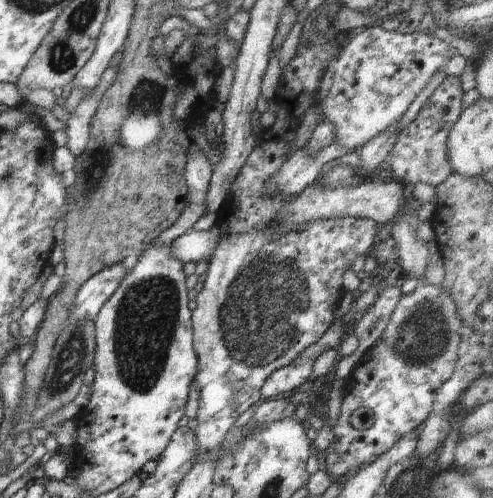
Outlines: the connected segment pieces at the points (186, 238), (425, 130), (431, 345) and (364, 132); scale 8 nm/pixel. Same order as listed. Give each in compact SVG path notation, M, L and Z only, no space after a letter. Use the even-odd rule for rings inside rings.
M218 224L207 231L196 231L192 228L171 242L171 251L182 264L186 262L197 264L202 260L209 262L214 249L219 248L220 235Z
M447 75L418 114L400 130L388 156L394 180L402 180L404 185L423 182L437 187L454 172L448 160L447 140L452 127L464 110L463 93L460 76Z
M420 283L414 292L401 296L382 336L360 358L354 370L345 378L340 414L331 428L335 441L324 460L326 470L333 480L343 481L360 465L373 463L392 448L398 439L422 426L431 413L437 392L454 372L456 361L464 347L462 338L465 331L457 314L455 302L442 286ZM360 407L368 407L375 416L375 423L365 431L356 430L349 423L350 414Z
M378 24L374 26L368 26L363 32L360 32L360 34L354 36L354 38L352 38L348 44L344 44L340 54L337 56L336 60L334 60L332 65L332 87L330 88L326 98L322 98L322 100L318 99L318 103L320 104L322 112L324 113L322 116L333 122L333 125L335 126L336 140L342 146L348 147L349 149L354 149L356 152L356 150L360 149L361 146L365 142L368 142L373 136L376 136L376 134L382 132L383 130L386 130L388 126L394 124L396 121L400 122L400 118L404 116L404 113L406 110L408 110L408 107L410 104L412 104L414 98L418 95L422 88L428 84L430 78L432 78L432 75L435 72L438 72L438 70L441 68L444 69L450 59L453 58L456 54L457 52L454 50L454 48L449 46L448 43L432 35L420 34L418 32L403 35L396 31L385 31L382 27L378 26Z

